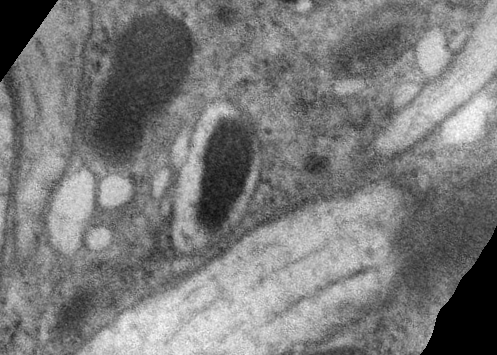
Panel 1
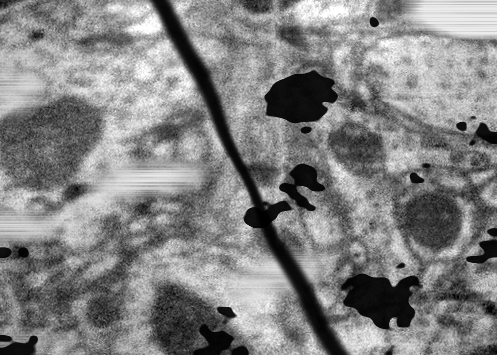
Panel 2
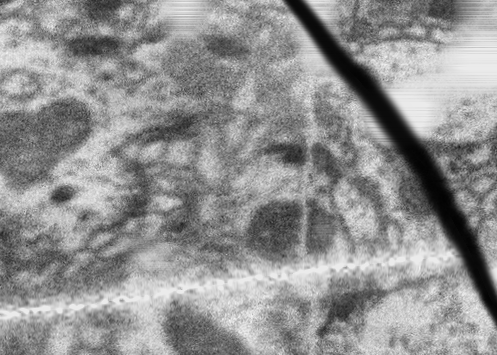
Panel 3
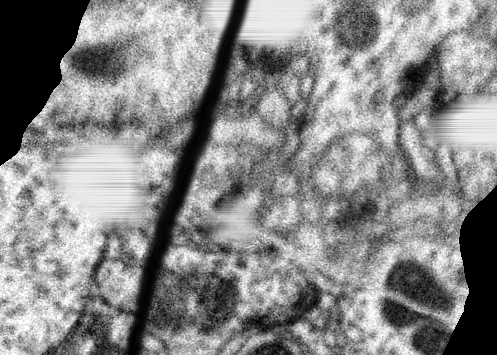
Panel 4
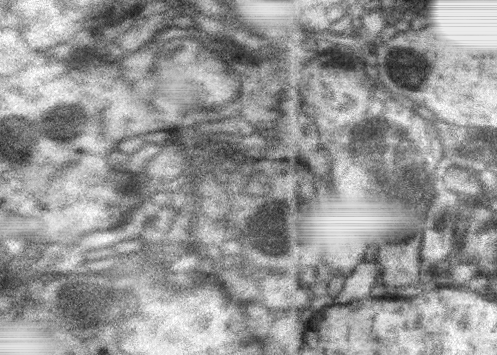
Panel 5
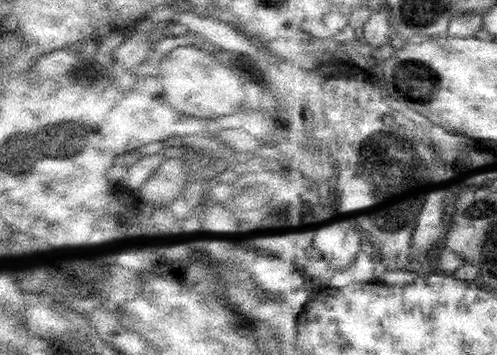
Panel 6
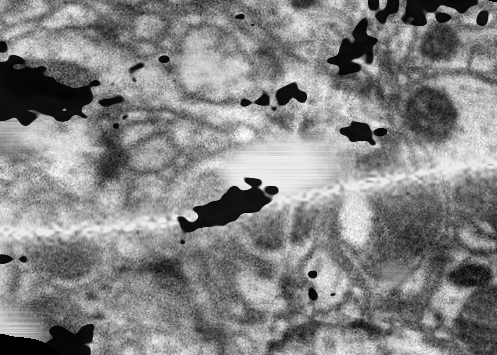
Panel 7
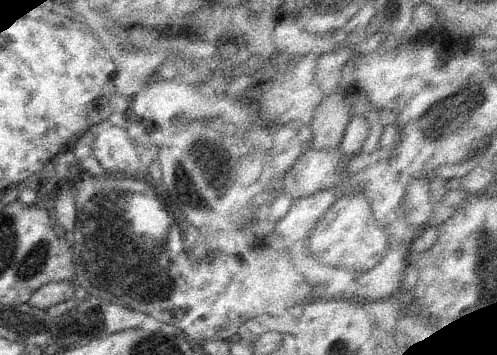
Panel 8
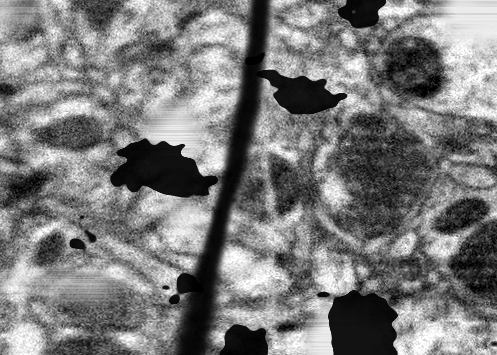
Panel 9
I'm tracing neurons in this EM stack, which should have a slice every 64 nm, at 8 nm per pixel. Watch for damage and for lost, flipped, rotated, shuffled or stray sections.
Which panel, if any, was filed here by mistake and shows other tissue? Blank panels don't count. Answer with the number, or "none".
1

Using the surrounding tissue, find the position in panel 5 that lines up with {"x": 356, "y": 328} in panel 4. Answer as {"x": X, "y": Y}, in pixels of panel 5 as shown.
{"x": 337, "y": 4}

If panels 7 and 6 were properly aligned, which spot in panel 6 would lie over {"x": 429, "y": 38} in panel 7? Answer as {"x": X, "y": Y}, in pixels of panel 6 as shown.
{"x": 403, "y": 8}

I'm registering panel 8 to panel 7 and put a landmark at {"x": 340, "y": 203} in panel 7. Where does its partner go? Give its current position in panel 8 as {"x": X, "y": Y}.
{"x": 168, "y": 216}

